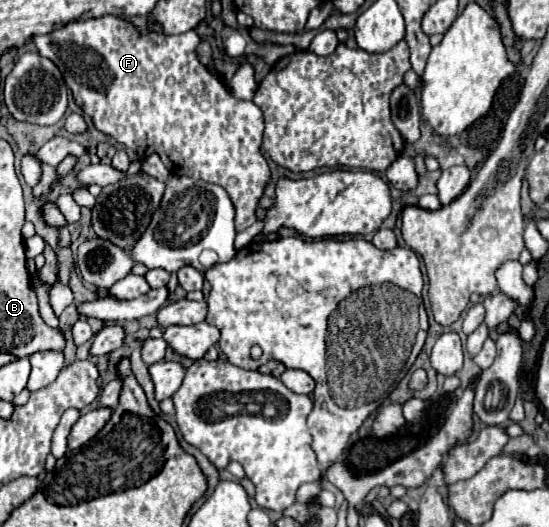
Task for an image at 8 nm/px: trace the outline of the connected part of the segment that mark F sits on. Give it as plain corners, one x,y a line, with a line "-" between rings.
100,16
72,22
52,34
36,36
32,40
38,52
60,68
64,82
72,90
74,102
84,110
98,132
114,138
124,148
134,150
140,158
158,154
166,168
176,176
190,176
222,186
236,206
238,232
244,232
256,222
258,200
272,180
268,162
260,152
264,130
262,110
254,102
234,98
226,82
198,60
196,48
202,40
194,30
176,36
156,30
140,34
130,20

